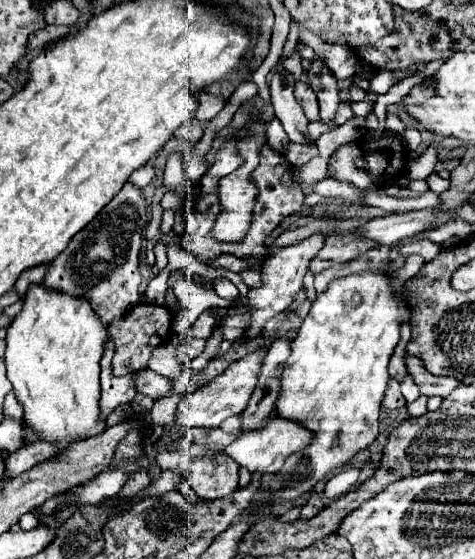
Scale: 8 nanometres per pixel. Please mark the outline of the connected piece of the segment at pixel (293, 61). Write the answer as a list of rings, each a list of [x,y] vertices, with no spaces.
[[[303,44],[297,46],[297,52],[295,52],[291,58],[283,60],[283,68],[285,68],[289,74],[293,74],[295,82],[299,80],[299,76],[301,76],[301,72],[303,72],[303,68],[301,68],[301,56],[299,56],[299,50],[301,50],[301,48],[303,48]]]

